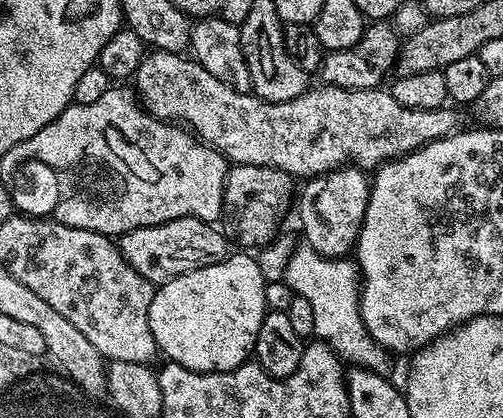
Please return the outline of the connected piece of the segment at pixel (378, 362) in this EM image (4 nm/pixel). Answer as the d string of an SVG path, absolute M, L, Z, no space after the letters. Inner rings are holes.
M301 246L288 260L282 280L292 288L295 295L306 298L314 310L314 336L317 341L328 344L341 361L353 360L357 369L372 374L387 373L389 353L376 343L360 317L360 281L358 269L351 259L319 256L314 249Z

